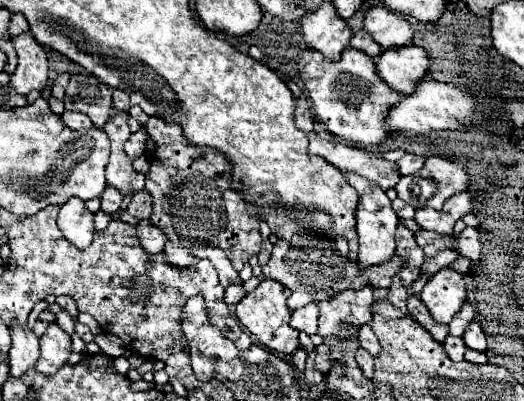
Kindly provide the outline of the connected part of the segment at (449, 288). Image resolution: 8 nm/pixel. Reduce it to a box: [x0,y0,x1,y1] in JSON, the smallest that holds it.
[420,267,466,323]

